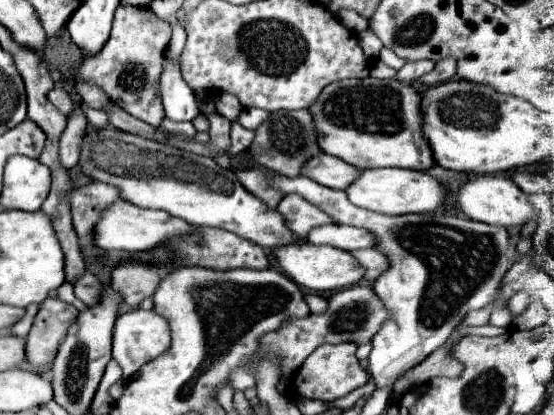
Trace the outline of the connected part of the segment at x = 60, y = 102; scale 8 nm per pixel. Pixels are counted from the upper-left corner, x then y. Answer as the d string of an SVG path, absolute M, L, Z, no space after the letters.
M55 88L55 90L51 90L49 100L51 100L51 104L53 104L59 112L63 112L65 116L71 114L71 106L73 106L73 102L71 102L71 96L69 96L63 88Z

